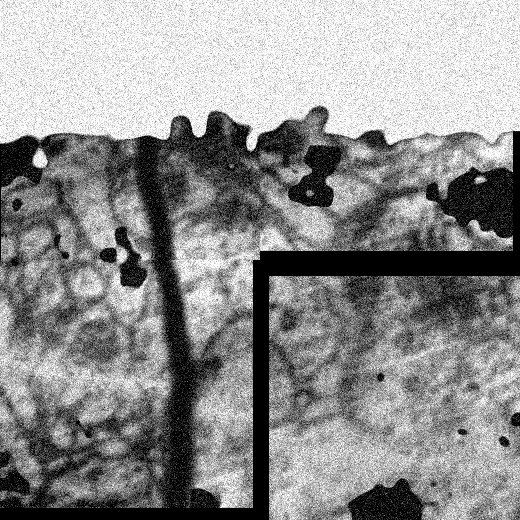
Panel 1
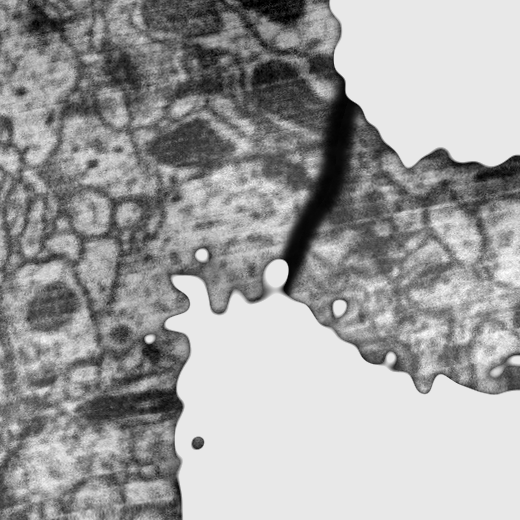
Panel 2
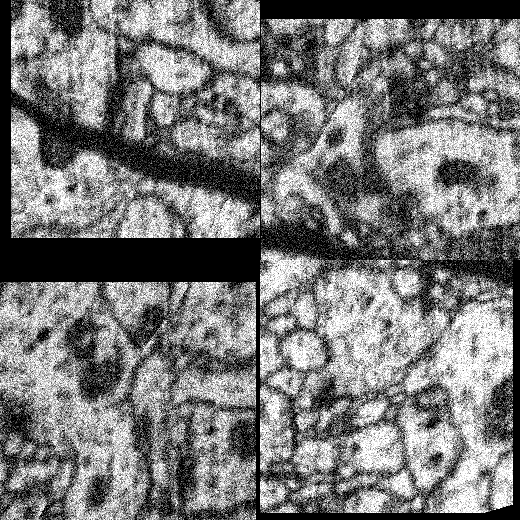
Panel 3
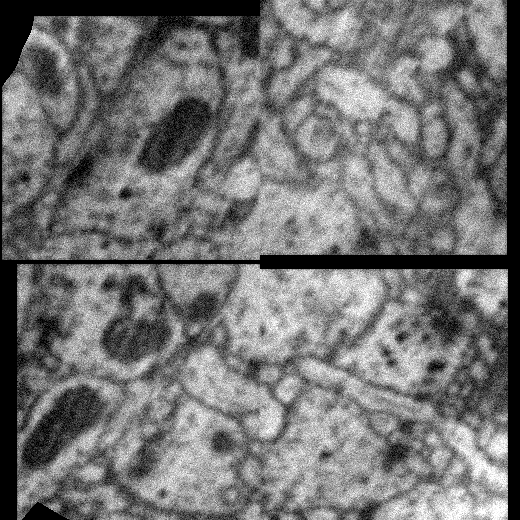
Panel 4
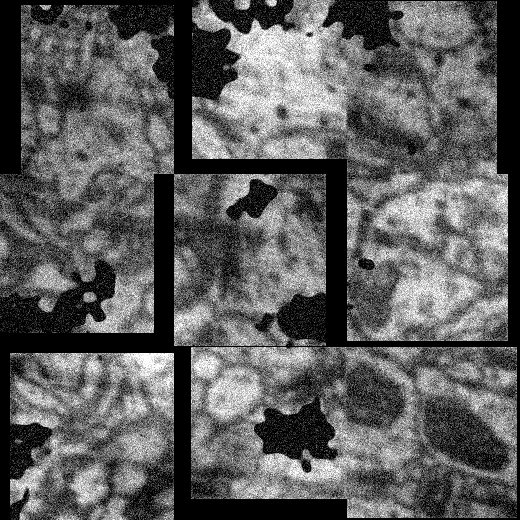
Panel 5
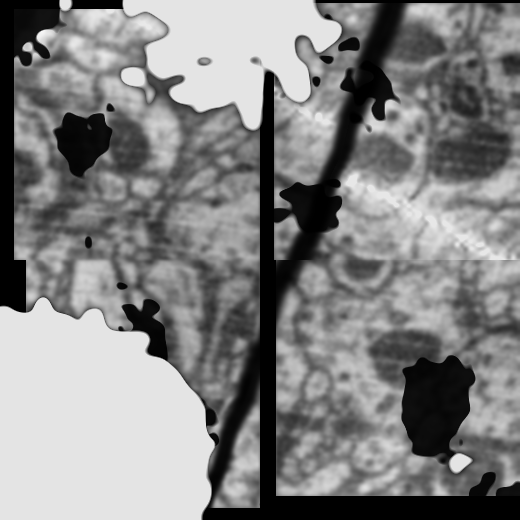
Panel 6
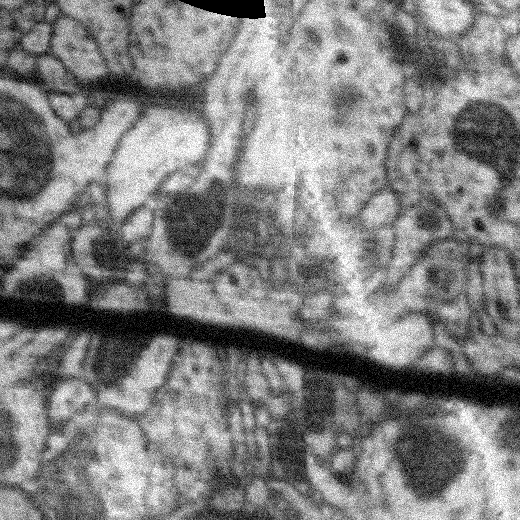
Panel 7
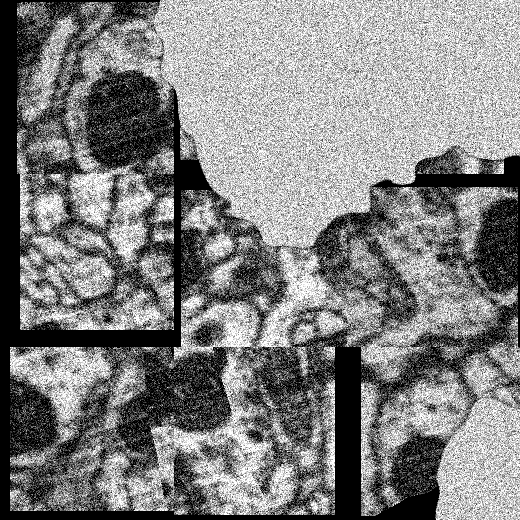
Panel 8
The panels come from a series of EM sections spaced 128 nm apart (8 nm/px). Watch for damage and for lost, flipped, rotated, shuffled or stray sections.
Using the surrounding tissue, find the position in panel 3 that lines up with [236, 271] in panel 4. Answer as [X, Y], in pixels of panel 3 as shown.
[177, 226]

